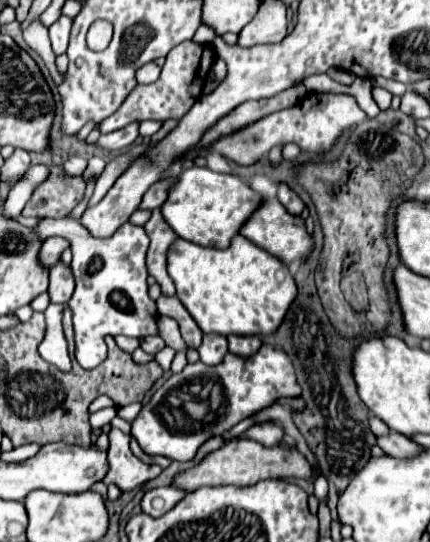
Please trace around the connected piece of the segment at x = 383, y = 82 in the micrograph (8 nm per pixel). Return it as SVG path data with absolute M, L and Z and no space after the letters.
M374 78L372 80L374 82L374 86L380 86L380 88L384 88L384 90L388 90L390 94L398 94L398 96L402 96L408 88L406 88L406 84L402 84L402 82L396 82L396 80L386 80L386 78Z

